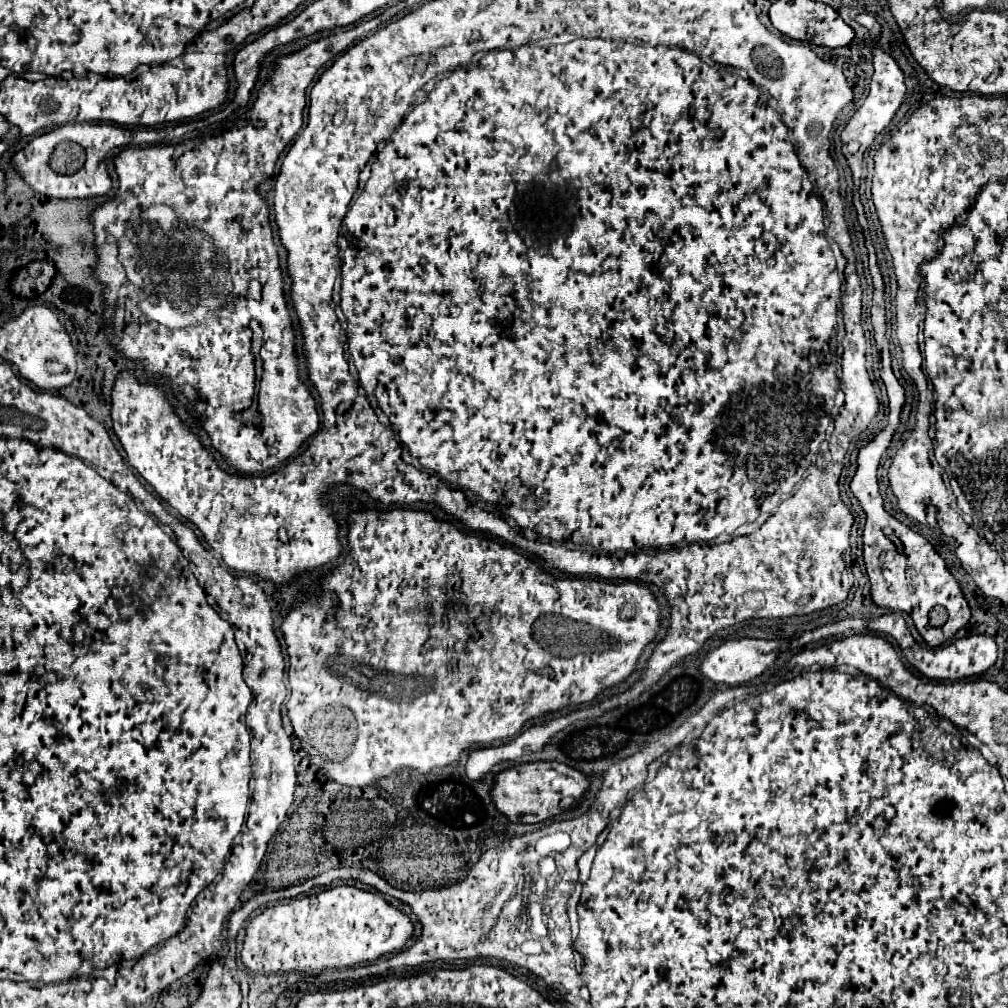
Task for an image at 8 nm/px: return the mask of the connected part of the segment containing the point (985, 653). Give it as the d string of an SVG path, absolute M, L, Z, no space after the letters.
M889 613L889 615L883 615L875 621L869 621L867 623L869 629L873 629L875 633L883 633L883 635L891 635L901 653L907 657L909 665L915 667L919 673L923 673L925 677L929 679L951 679L951 681L961 681L961 679L967 679L967 677L973 677L973 675L981 675L985 673L995 661L997 661L997 645L991 637L987 635L971 635L971 637L963 637L963 639L955 639L951 645L945 645L941 649L929 649L929 651L923 651L923 647L913 639L911 631L907 629L903 617L899 613Z

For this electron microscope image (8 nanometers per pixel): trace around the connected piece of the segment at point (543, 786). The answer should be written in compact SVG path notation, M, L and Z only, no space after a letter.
M535 761L535 763L521 763L517 767L509 767L493 777L493 787L491 787L491 799L497 807L499 813L503 813L509 821L513 823L539 823L549 817L555 817L561 813L561 799L563 797L581 797L587 791L589 781L585 775L569 765L563 763L551 763L551 761Z

